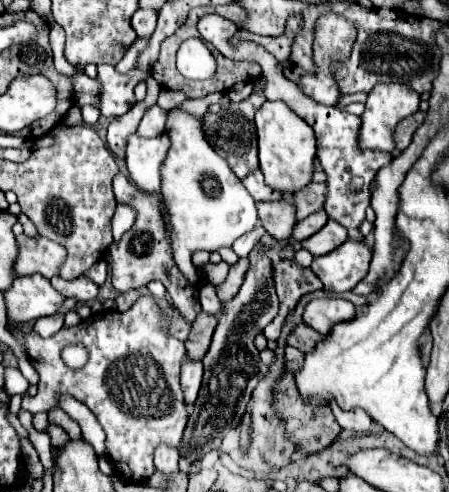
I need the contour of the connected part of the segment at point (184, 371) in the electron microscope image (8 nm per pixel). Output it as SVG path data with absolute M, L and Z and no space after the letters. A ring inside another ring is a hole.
M187 358L181 368L181 388L185 404L193 404L197 400L197 392L201 388L201 376L203 376L203 364Z

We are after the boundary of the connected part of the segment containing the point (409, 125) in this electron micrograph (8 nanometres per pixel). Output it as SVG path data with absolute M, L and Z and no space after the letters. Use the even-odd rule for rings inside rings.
M419 110L417 114L405 118L405 120L397 126L397 130L395 130L395 144L397 144L399 150L405 150L405 148L411 144L413 134L415 134L415 130L423 124L423 120L425 120L425 112Z

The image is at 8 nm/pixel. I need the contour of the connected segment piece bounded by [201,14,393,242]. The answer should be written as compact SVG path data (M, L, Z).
M205 14L201 16L201 36L203 40L211 42L225 58L231 60L251 60L257 62L263 68L263 76L267 80L265 84L265 96L267 100L281 100L285 102L299 118L303 118L315 132L317 138L317 158L327 174L327 202L325 202L325 212L331 220L343 224L349 232L351 240L363 242L365 236L359 232L359 224L365 220L365 210L371 202L371 192L369 192L369 184L375 178L377 170L387 166L393 156L389 152L381 152L381 150L363 150L357 148L357 136L361 130L361 118L355 114L349 114L347 110L339 110L339 108L329 108L323 104L317 104L315 100L309 100L309 96L305 96L301 92L301 88L287 80L283 76L283 66L275 60L275 56L271 56L263 46L251 42L251 40L239 40L237 44L231 44L231 38L237 34L237 26L229 20L225 20L219 14Z

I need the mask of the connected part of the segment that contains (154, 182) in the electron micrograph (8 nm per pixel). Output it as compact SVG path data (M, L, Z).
M133 134L127 144L127 168L131 180L145 192L161 192L161 162L170 148L168 136L139 138Z

